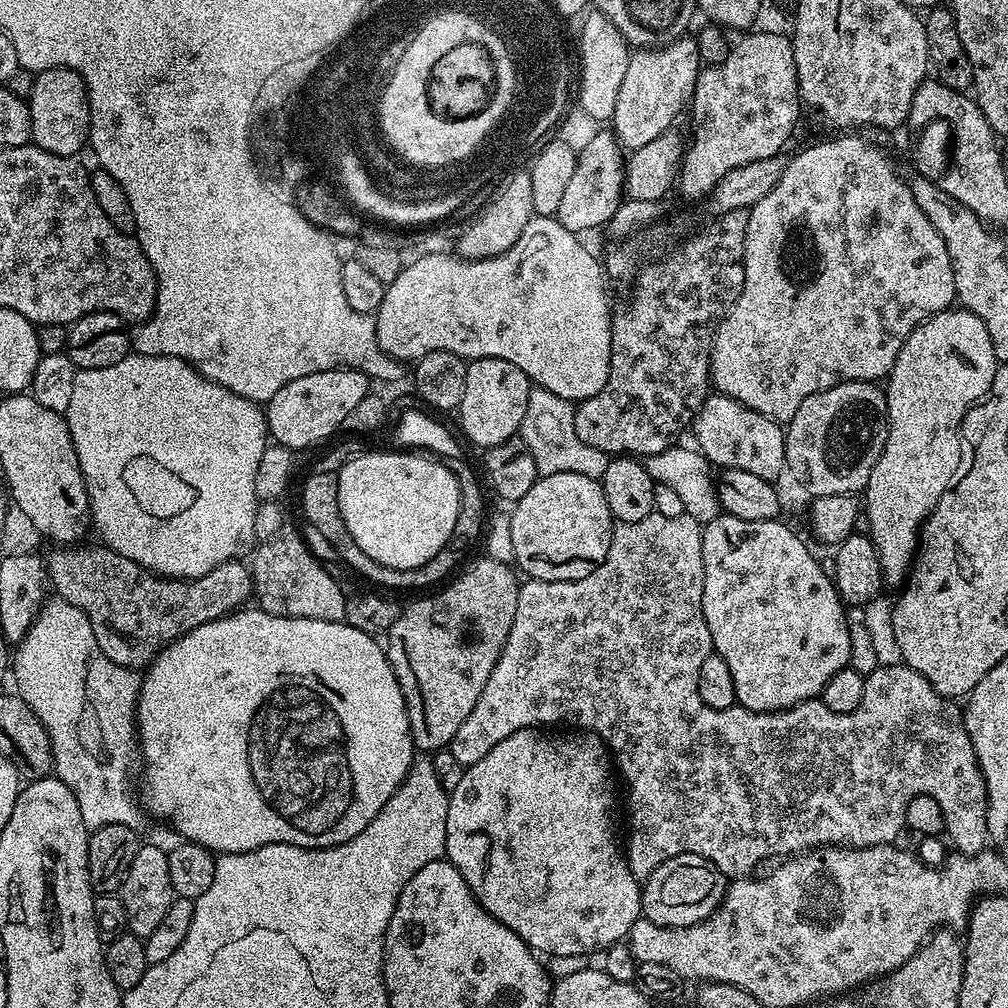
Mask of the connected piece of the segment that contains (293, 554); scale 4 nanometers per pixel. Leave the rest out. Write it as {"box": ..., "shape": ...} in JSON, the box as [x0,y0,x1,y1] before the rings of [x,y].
{"box":[250,532,348,621],"shape":[[[282,532],[264,538],[268,540],[261,539],[250,556],[251,591],[260,599],[259,607],[272,616],[343,621],[348,600],[335,578],[316,561],[315,554],[298,533]]]}

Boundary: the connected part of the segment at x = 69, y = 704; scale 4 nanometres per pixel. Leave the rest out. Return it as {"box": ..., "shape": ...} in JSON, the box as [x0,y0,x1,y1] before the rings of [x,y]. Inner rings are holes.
{"box":[14,598,142,830],"shape":[[[52,598],[41,607],[39,615],[28,632],[24,635],[24,639],[19,641],[17,650],[14,652],[14,676],[16,672],[16,684],[18,687],[18,695],[26,701],[34,710],[34,714],[38,714],[38,718],[42,722],[42,726],[46,726],[48,737],[52,740],[52,754],[54,759],[54,772],[60,781],[68,785],[72,790],[74,799],[78,802],[82,810],[84,823],[89,829],[95,830],[106,826],[107,824],[130,824],[135,825],[136,819],[139,818],[142,808],[139,803],[132,801],[132,755],[138,752],[138,725],[136,722],[136,705],[140,699],[140,680],[137,673],[131,668],[124,668],[118,662],[114,662],[110,658],[106,658],[106,654],[102,650],[100,640],[94,634],[94,626],[90,622],[90,618],[86,618],[86,614],[82,610],[78,610],[78,606],[67,604],[65,600]]]}

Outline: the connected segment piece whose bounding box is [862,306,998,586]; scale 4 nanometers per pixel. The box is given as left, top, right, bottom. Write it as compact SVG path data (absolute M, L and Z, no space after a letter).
M953 306L923 320L909 334L888 373L888 433L882 454L870 470L868 487L862 492L862 508L870 522L867 535L876 547L885 585L905 583L924 521L961 471L960 423L972 403L987 397L997 367L982 318L963 306Z

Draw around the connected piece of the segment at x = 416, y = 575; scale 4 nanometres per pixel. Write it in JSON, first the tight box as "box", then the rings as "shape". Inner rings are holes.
{"box":[300,472,456,588],"shape":[[[316,472],[304,484],[304,489],[300,492],[300,508],[304,511],[306,519],[312,523],[312,528],[325,540],[332,544],[332,548],[353,568],[356,572],[361,572],[368,580],[373,580],[376,584],[381,584],[384,588],[428,588],[431,584],[439,585],[447,581],[453,575],[452,567],[456,564],[456,556],[452,553],[451,547],[444,548],[437,556],[430,558],[417,568],[410,570],[398,570],[397,568],[387,568],[371,558],[359,548],[346,526],[346,522],[340,517],[340,507],[338,506],[338,475],[332,472]]]}

